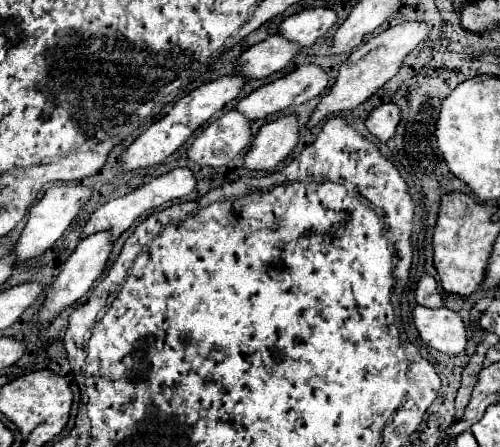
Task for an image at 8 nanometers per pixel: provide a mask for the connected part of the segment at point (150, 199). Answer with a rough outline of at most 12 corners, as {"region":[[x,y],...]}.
{"region":[[174,168],[106,202],[84,234],[112,230],[114,240],[144,212],[188,196],[190,168]]}

